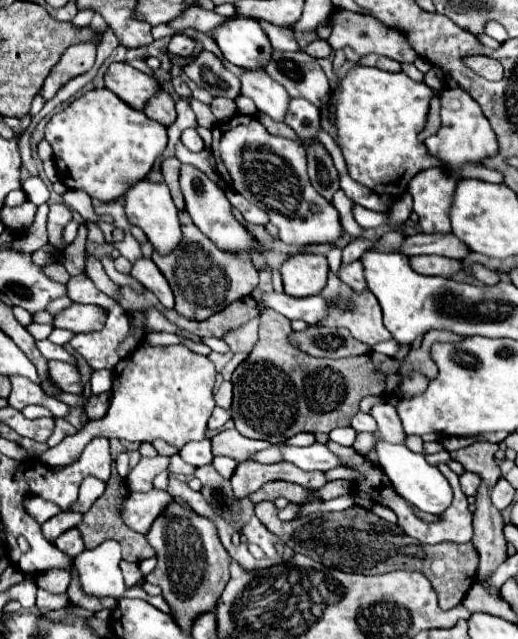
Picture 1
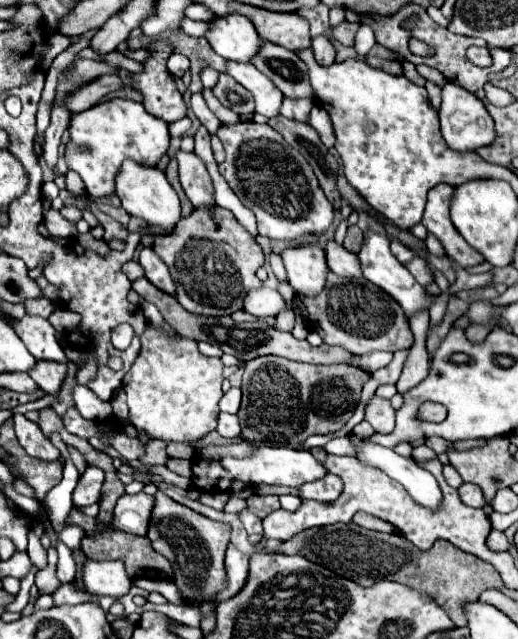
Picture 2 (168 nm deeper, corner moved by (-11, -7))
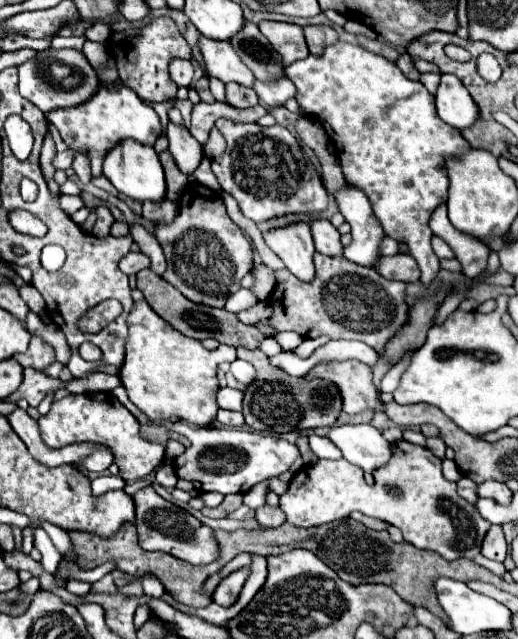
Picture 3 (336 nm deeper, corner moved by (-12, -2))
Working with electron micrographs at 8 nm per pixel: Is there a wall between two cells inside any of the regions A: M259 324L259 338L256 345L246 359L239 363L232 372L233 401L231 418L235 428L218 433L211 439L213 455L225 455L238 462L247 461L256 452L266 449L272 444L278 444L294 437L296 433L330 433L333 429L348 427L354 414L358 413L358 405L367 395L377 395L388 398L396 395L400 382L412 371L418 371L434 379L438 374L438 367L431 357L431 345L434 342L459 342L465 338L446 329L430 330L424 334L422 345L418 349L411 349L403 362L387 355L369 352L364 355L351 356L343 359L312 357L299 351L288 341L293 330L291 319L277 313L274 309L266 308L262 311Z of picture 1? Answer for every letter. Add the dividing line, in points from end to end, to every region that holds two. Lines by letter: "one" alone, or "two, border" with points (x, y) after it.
A: two, border (235, 428), (249, 438), (263, 439), (270, 444)

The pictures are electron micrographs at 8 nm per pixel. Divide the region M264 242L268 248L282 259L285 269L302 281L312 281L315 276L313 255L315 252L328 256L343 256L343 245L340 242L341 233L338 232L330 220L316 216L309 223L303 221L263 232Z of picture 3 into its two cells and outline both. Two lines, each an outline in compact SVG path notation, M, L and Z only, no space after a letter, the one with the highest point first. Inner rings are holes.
M316 216L309 224L316 252L328 256L343 256L343 245L338 232L330 220Z
M303 221L286 225L286 227L279 227L271 231L263 232L264 242L268 248L276 253L282 259L285 269L290 271L295 277L302 281L312 281L315 276L315 265L313 263L313 255L316 252L313 238L311 235L309 223Z

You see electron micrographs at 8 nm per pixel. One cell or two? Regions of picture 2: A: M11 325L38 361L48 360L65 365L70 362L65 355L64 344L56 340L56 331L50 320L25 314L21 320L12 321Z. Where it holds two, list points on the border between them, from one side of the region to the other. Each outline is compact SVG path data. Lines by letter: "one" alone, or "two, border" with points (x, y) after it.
A: one

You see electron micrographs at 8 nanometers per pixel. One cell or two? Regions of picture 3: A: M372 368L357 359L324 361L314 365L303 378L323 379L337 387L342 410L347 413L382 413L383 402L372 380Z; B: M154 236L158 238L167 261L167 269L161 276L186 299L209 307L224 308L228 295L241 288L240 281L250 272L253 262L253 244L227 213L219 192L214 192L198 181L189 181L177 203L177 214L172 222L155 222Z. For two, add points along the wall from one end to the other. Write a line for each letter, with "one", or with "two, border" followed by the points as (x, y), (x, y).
A: one
B: one

